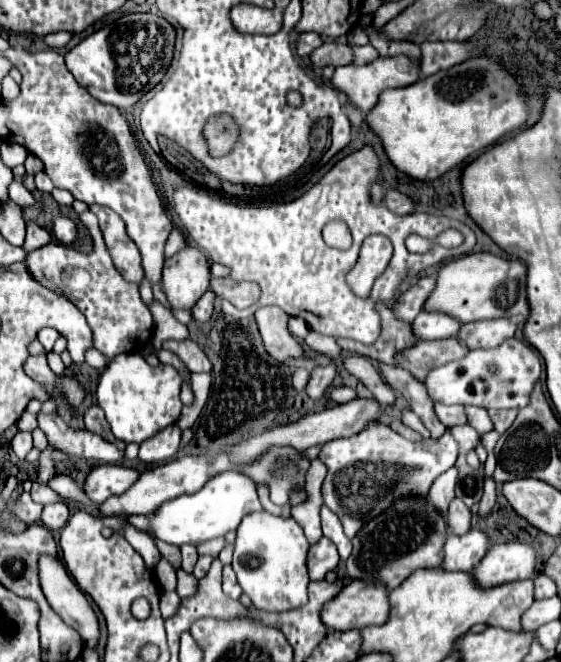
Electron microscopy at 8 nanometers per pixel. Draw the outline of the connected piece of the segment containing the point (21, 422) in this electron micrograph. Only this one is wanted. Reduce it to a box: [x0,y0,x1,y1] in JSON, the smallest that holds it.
[17,411,37,431]

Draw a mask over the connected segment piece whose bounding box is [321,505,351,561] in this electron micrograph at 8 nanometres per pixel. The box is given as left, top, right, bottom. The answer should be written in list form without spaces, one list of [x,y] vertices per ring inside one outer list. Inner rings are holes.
[[[325,505],[321,507],[321,527],[323,527],[323,535],[329,537],[337,545],[339,555],[345,561],[351,555],[351,541],[345,537],[341,521],[337,519],[337,515],[331,513]]]

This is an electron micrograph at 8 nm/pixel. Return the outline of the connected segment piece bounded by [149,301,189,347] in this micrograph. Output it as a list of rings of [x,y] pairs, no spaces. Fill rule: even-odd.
[[[153,301],[153,305],[149,309],[151,309],[153,319],[155,319],[155,333],[153,333],[153,345],[155,347],[161,347],[161,343],[165,339],[181,341],[181,339],[189,337],[187,327],[179,325],[179,321],[171,313],[167,313],[167,309],[159,301]]]

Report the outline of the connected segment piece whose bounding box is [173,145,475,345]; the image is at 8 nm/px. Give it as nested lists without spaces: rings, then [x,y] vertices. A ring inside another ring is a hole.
[[[365,145],[361,151],[339,161],[315,187],[311,187],[311,191],[287,205],[235,205],[215,199],[205,189],[195,189],[191,185],[175,187],[175,211],[189,237],[197,243],[205,257],[213,259],[213,263],[223,263],[231,267],[233,279],[255,281],[261,287],[261,299],[255,305],[239,311],[229,303],[221,303],[223,313],[235,319],[243,319],[251,317],[257,307],[277,305],[287,315],[303,317],[307,325],[317,333],[329,337],[349,337],[365,345],[375,343],[381,331],[375,301],[391,299],[395,295],[395,289],[399,289],[399,283],[407,275],[417,275],[419,271],[425,271],[441,261],[471,253],[471,249],[475,247],[475,235],[465,223],[447,217],[431,217],[425,213],[395,215],[383,205],[373,205],[369,197],[369,187],[375,181],[377,173],[379,159],[375,151],[369,145]],[[333,219],[345,221],[351,229],[353,245],[347,251],[339,251],[323,243],[321,229]],[[449,227],[461,231],[465,237],[463,245],[459,245],[457,249],[433,247],[429,253],[423,255],[415,255],[405,249],[405,239],[411,233],[435,239],[441,231]],[[371,233],[381,233],[391,239],[393,257],[385,273],[379,275],[379,279],[375,279],[369,299],[359,299],[347,287],[345,275],[355,265],[363,239]]]

